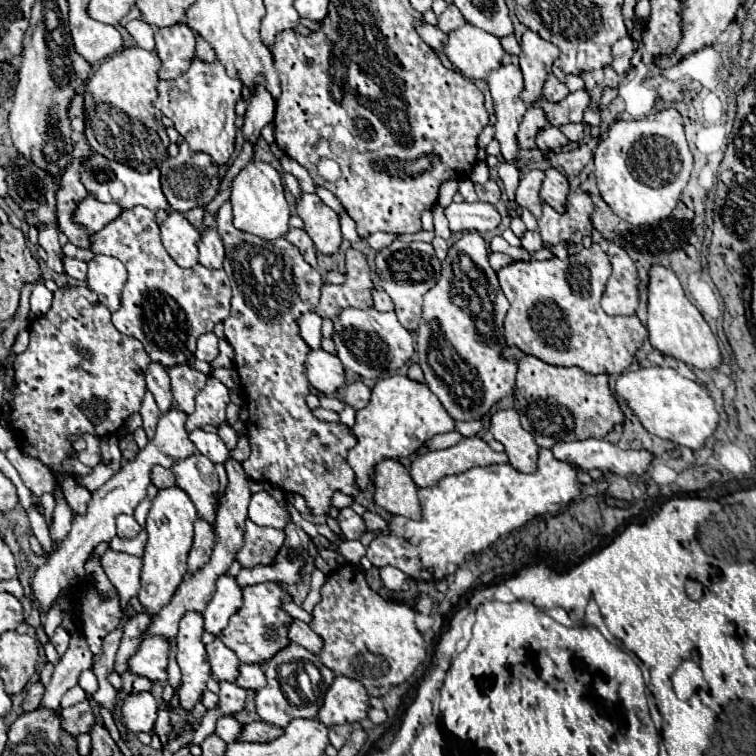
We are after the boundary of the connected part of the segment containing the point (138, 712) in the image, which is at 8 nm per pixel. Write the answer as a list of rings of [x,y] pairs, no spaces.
[[[150,692],[128,694],[126,698],[122,698],[120,722],[130,734],[140,734],[140,732],[152,734],[156,712],[158,712],[158,702]]]

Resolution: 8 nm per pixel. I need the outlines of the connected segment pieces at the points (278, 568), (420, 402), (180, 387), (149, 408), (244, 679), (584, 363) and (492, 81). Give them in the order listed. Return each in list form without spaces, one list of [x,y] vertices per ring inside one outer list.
[[[292,520],[284,528],[286,542],[280,548],[280,558],[276,558],[276,566],[256,566],[256,570],[240,570],[236,576],[236,582],[240,588],[270,582],[270,580],[282,580],[282,582],[298,582],[298,570],[308,560],[308,546],[312,538],[298,528]]]
[[[394,374],[384,380],[378,380],[372,388],[372,396],[366,408],[356,412],[354,434],[358,444],[348,452],[346,462],[356,474],[356,484],[366,488],[374,470],[374,464],[386,458],[402,458],[418,448],[422,448],[424,440],[446,434],[454,430],[454,418],[446,412],[442,402],[432,394],[426,382],[410,380],[404,374]]]
[[[188,358],[186,362],[172,366],[168,374],[172,380],[172,394],[176,406],[180,406],[180,410],[190,414],[194,406],[194,396],[204,388],[208,376],[194,368],[194,358]]]
[[[146,390],[146,396],[144,396],[144,400],[142,400],[140,414],[142,414],[142,422],[144,422],[142,428],[144,428],[146,436],[152,438],[152,434],[156,432],[156,422],[158,422],[158,418],[160,418],[160,408],[158,408],[152,392],[148,392],[148,390]]]
[[[240,664],[236,686],[246,688],[246,690],[258,690],[264,686],[264,682],[266,678],[264,678],[262,664]]]
[[[600,244],[582,248],[576,256],[564,260],[534,260],[534,262],[512,262],[510,266],[498,270],[498,280],[504,296],[510,302],[510,310],[504,320],[504,338],[508,344],[518,346],[524,354],[536,356],[552,366],[578,366],[586,374],[620,374],[632,364],[634,352],[646,340],[646,328],[636,316],[608,316],[600,308],[600,296],[604,292],[606,280],[612,268],[608,256],[602,252]]]
[[[500,64],[496,70],[492,70],[486,78],[492,100],[494,100],[494,138],[500,142],[500,152],[504,160],[512,162],[516,160],[518,146],[516,146],[516,130],[518,124],[528,110],[528,106],[520,100],[522,90],[522,70],[514,64]]]

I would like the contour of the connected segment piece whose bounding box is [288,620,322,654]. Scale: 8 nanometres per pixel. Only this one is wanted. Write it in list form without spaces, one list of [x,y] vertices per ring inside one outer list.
[[[294,620],[294,622],[290,624],[290,628],[288,628],[288,638],[290,638],[292,642],[300,644],[302,648],[306,648],[306,650],[312,652],[312,654],[318,654],[318,652],[320,652],[322,642],[320,642],[320,638],[308,628],[306,622]]]

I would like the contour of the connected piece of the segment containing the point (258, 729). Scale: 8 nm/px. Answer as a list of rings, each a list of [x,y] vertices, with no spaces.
[[[252,722],[242,726],[238,734],[238,742],[268,742],[272,738],[278,738],[280,734],[282,730],[276,726],[270,726],[266,722]]]

